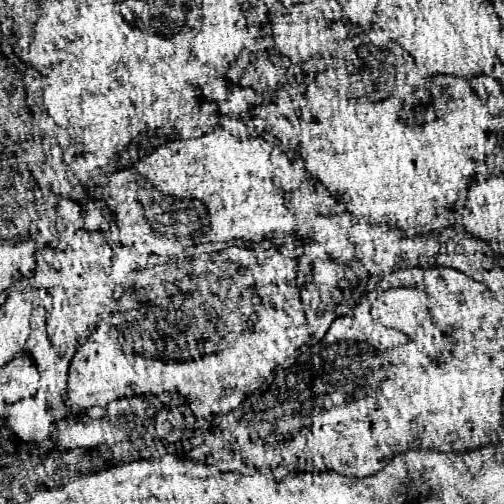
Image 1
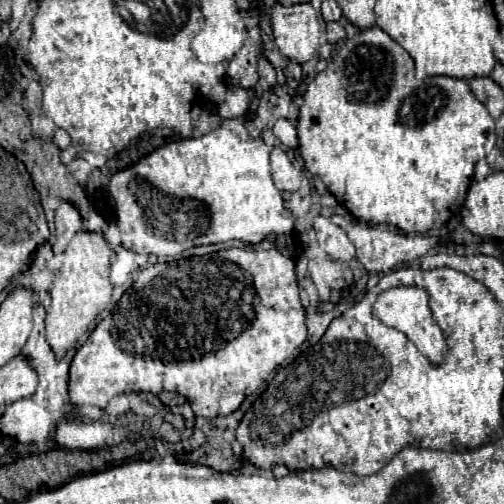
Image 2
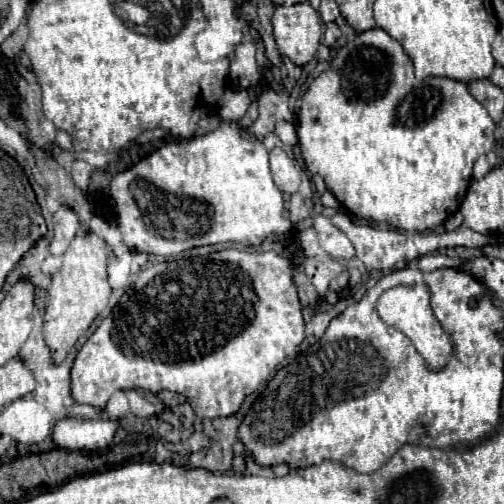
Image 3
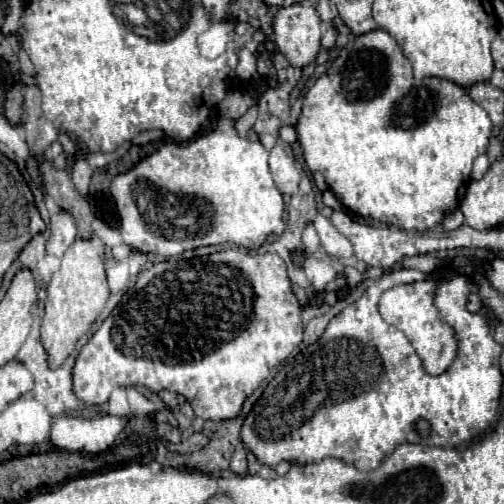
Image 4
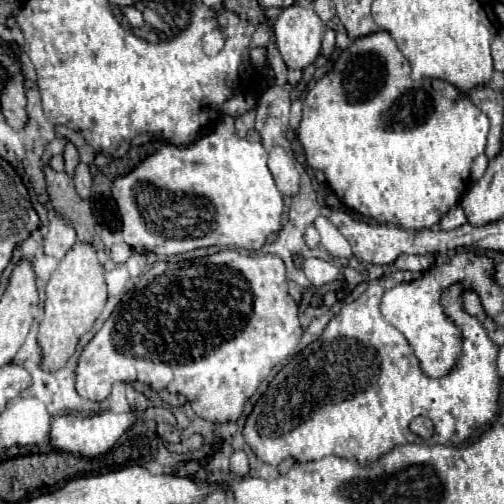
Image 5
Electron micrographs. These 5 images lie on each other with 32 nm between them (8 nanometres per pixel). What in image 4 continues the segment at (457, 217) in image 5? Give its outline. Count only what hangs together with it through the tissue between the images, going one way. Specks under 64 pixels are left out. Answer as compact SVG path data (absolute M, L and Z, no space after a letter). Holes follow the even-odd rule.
M454 210L452 214L448 214L448 216L444 218L442 226L444 226L444 230L456 230L458 226L462 226L462 222L464 222L462 212L460 212L460 210Z

